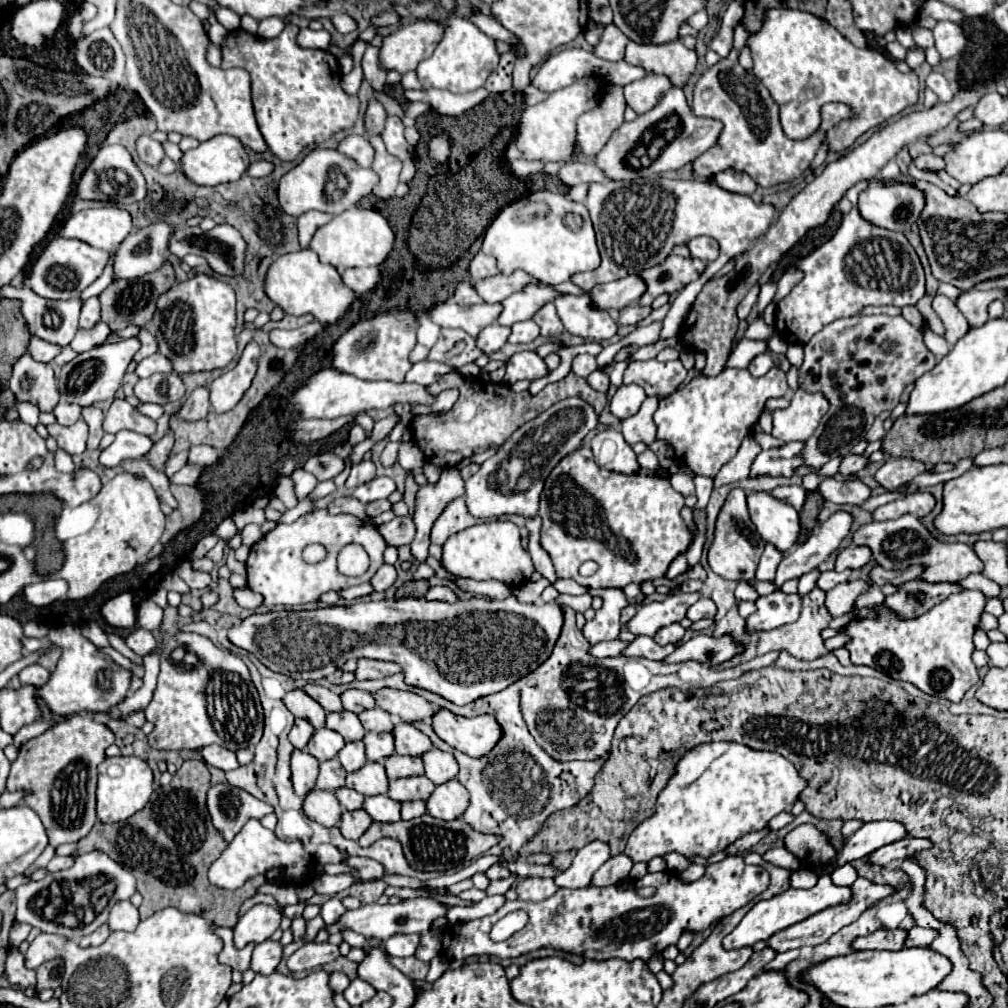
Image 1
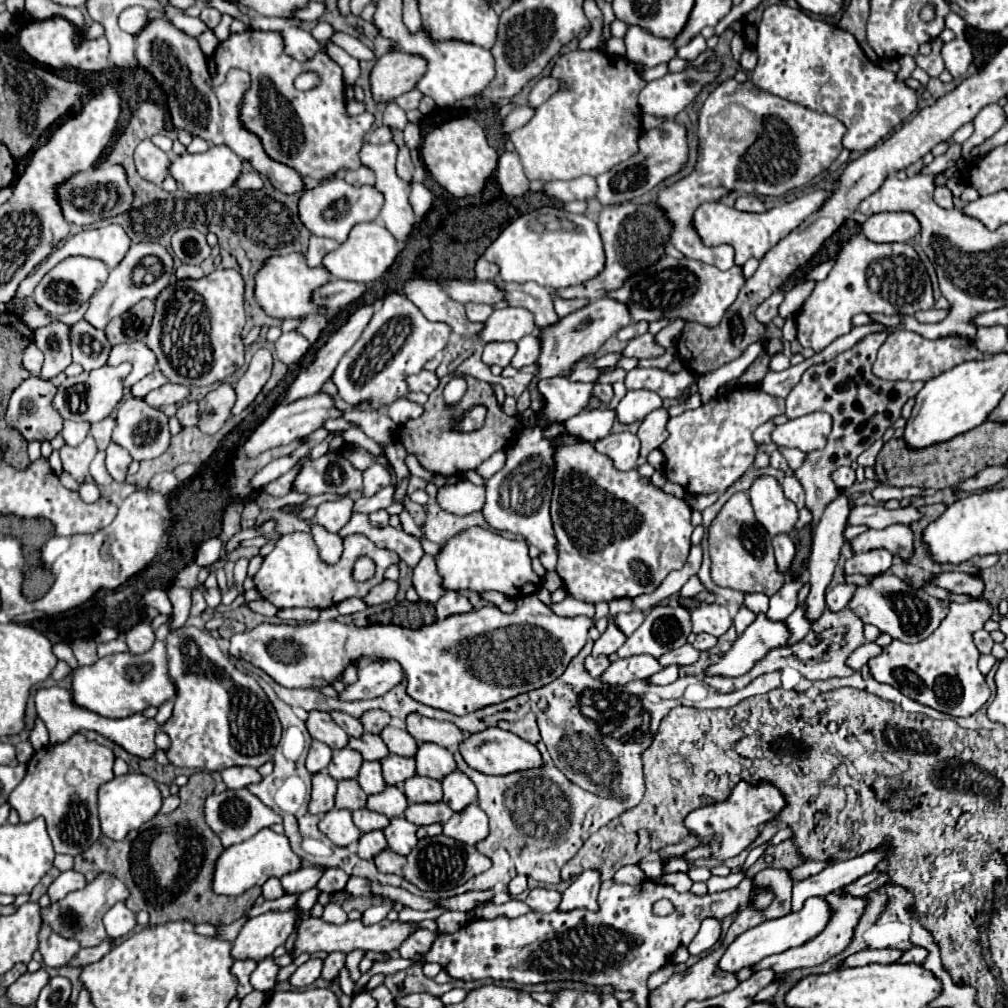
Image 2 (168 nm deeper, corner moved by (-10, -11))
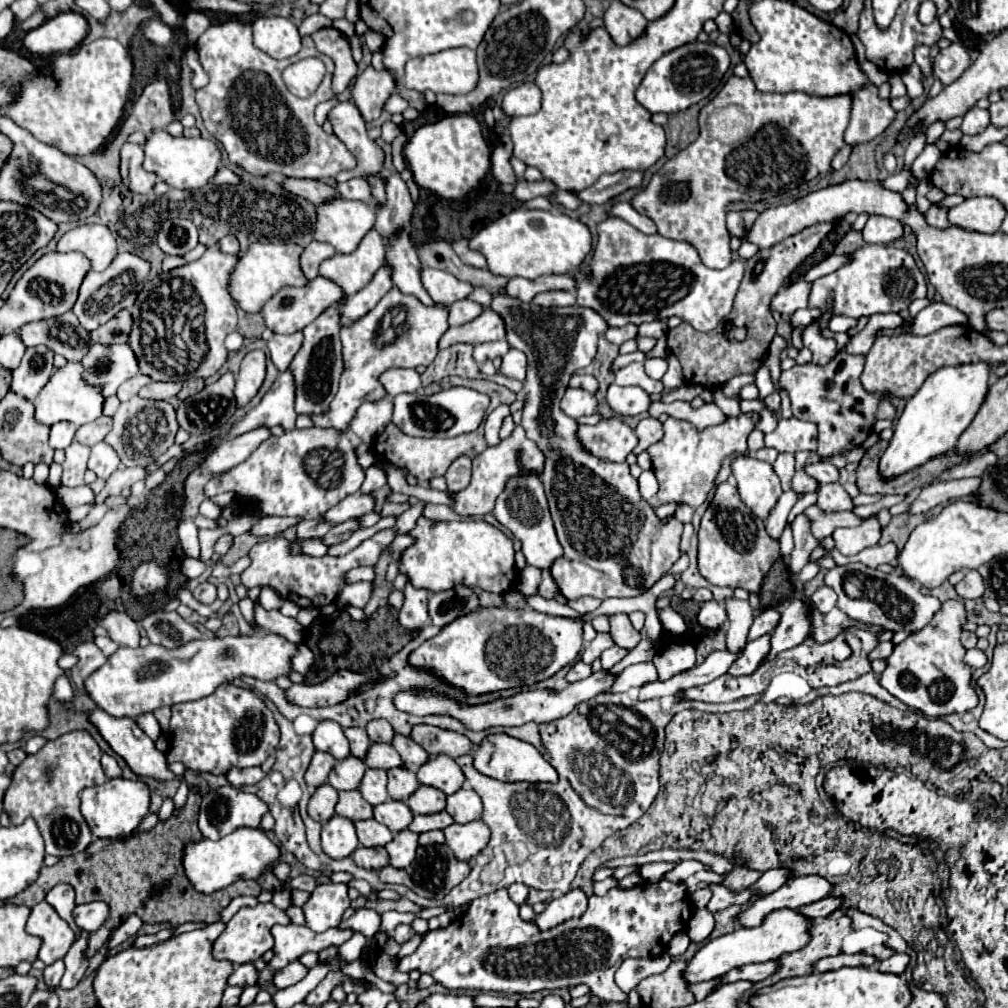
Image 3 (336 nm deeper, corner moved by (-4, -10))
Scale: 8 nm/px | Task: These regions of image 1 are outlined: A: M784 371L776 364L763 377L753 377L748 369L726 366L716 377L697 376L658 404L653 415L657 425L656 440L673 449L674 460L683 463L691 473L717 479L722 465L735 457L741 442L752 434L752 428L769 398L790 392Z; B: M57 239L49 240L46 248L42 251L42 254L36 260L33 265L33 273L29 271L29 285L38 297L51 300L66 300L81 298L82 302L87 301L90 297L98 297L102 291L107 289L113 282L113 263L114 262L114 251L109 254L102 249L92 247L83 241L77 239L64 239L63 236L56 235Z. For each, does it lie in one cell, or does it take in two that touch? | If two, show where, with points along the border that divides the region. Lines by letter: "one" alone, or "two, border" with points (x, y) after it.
A: one
B: two, border (110, 254), (100, 274), (78, 295), (79, 297)

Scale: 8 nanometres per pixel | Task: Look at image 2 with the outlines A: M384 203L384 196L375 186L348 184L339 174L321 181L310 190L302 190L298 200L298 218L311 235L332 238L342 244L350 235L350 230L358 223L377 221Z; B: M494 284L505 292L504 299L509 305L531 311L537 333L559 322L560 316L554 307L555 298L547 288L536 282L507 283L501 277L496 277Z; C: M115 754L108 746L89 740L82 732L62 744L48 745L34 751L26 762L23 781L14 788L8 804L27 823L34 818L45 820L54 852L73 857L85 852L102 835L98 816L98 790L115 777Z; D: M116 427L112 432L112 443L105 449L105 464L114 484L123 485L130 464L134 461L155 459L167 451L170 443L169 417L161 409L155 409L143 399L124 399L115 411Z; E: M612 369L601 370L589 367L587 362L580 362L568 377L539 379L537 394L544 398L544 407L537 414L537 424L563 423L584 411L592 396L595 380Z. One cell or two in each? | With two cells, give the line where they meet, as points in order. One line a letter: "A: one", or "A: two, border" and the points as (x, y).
A: one
B: one
C: one
D: two, border (112, 443), (114, 442), (124, 447), (132, 459)
E: two, border (568, 377), (570, 381), (592, 381), (594, 383)

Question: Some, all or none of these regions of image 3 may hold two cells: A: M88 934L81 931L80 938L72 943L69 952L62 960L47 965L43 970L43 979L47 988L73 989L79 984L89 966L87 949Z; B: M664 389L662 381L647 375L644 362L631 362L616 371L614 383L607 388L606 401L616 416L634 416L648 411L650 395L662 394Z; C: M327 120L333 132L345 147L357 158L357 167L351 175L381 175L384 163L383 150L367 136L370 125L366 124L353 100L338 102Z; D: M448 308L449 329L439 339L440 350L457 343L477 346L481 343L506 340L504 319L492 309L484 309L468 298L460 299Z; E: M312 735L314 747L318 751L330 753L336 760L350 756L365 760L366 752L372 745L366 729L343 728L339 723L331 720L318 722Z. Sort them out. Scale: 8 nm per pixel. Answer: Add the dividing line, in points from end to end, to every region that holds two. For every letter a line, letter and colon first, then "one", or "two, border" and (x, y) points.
A: two, border (62, 959), (64, 971), (58, 984), (60, 987)
B: two, border (614, 382), (622, 385), (640, 386), (649, 395)
C: one
D: two, border (484, 310), (467, 322), (449, 326)
E: two, border (344, 728), (344, 735), (348, 741), (351, 755)

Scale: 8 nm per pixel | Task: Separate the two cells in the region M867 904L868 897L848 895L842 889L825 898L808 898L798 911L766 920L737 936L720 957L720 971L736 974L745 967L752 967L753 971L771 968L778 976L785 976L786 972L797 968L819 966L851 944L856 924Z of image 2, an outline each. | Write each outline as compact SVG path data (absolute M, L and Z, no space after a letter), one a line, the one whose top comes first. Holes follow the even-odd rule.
M841 889L825 896L825 900L831 906L832 915L821 934L815 936L814 939L808 940L802 947L793 947L790 948L790 951L783 951L763 958L758 964L753 965L753 971L763 971L764 969L771 968L778 976L785 976L786 972L791 972L791 970L796 970L797 968L819 966L819 964L823 964L829 958L847 949L855 933L856 924L867 909L868 897L848 895Z
M808 898L798 911L791 911L790 914L773 920L766 920L766 922L762 922L762 924L758 924L737 936L735 941L725 949L723 956L720 957L720 971L736 974L745 967L753 967L754 964L758 964L767 956L790 951L790 948L793 947L802 947L808 940L814 939L815 936L823 932L829 919L831 919L831 915L831 906L825 898Z

